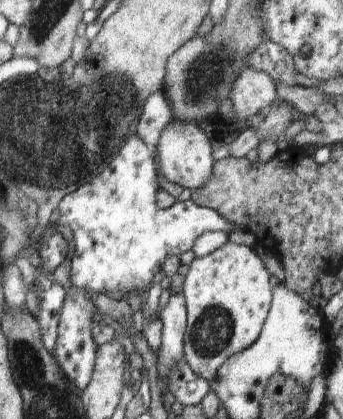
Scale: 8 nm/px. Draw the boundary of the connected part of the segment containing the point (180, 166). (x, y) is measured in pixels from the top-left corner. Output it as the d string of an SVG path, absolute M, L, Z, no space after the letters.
M171 119L166 123L160 138L156 143L156 170L168 182L180 185L182 188L199 189L206 185L211 177L213 164L216 162L212 156L212 147L206 134L194 122L184 122Z

